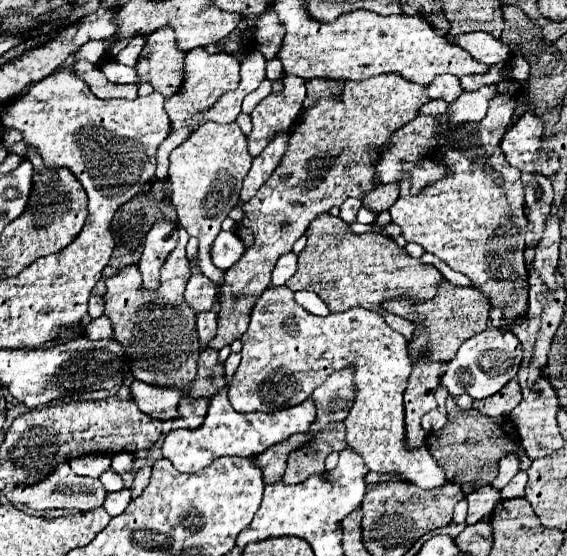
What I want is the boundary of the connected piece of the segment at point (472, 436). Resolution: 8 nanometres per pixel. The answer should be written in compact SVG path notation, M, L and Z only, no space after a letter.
M453 396L447 398L447 424L445 428L437 432L427 434L427 448L431 456L445 468L445 474L451 482L461 484L465 496L479 486L491 484L497 478L497 462L507 452L521 452L521 470L527 470L531 466L529 458L525 458L525 452L519 442L519 434L515 424L509 418L489 418L479 414L477 410L463 410L455 404Z

